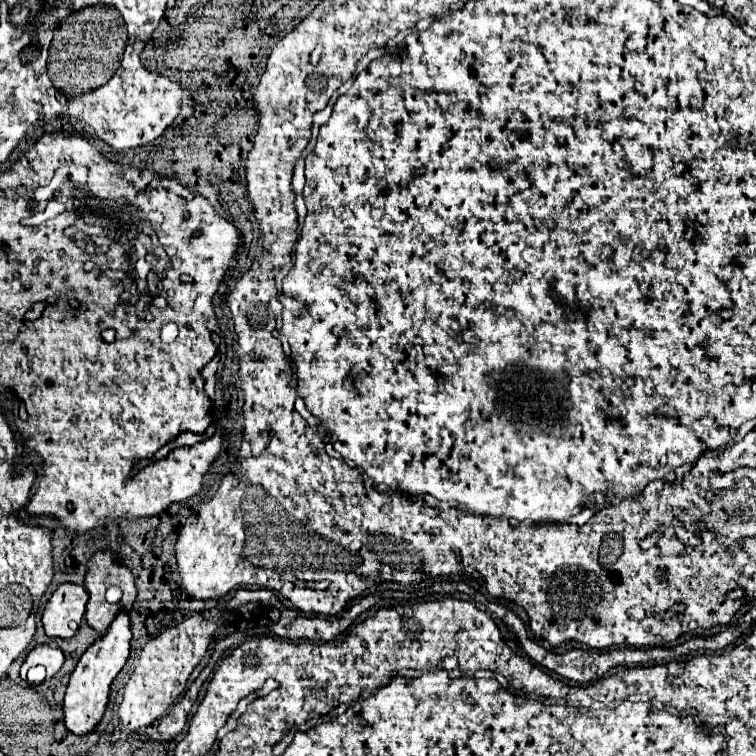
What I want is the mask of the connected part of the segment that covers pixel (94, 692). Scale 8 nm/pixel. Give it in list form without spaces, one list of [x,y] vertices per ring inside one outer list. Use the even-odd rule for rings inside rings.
[[[119,611],[117,617],[107,627],[107,631],[81,655],[75,671],[69,677],[65,703],[63,703],[65,725],[71,733],[75,735],[89,733],[101,721],[109,697],[109,685],[129,657],[129,641],[131,641],[131,613]]]

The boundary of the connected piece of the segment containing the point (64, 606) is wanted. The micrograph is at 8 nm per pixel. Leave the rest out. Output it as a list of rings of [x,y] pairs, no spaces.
[[[63,583],[59,585],[43,611],[43,627],[49,637],[73,637],[87,605],[87,591],[83,585]]]

